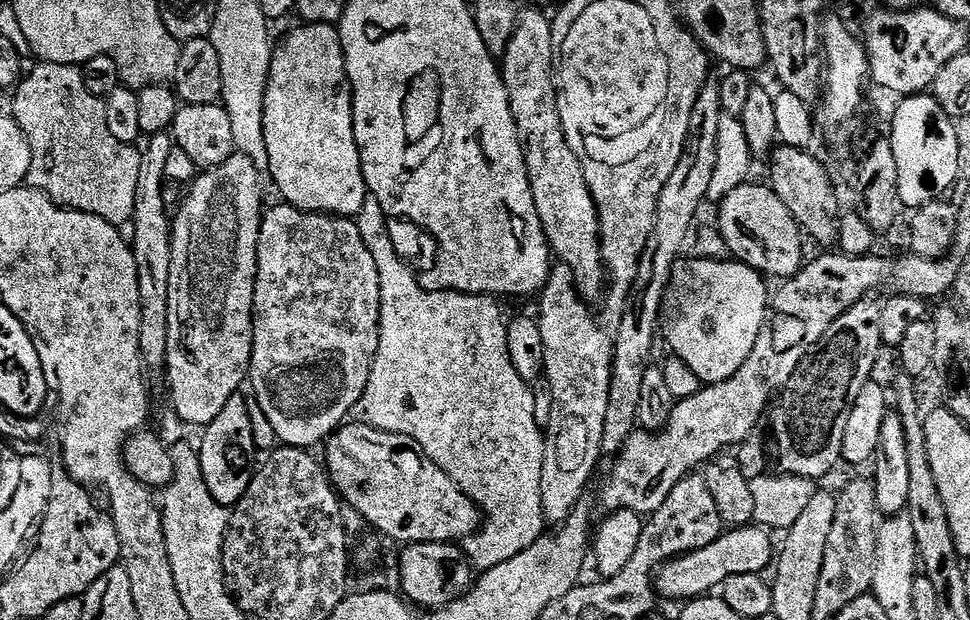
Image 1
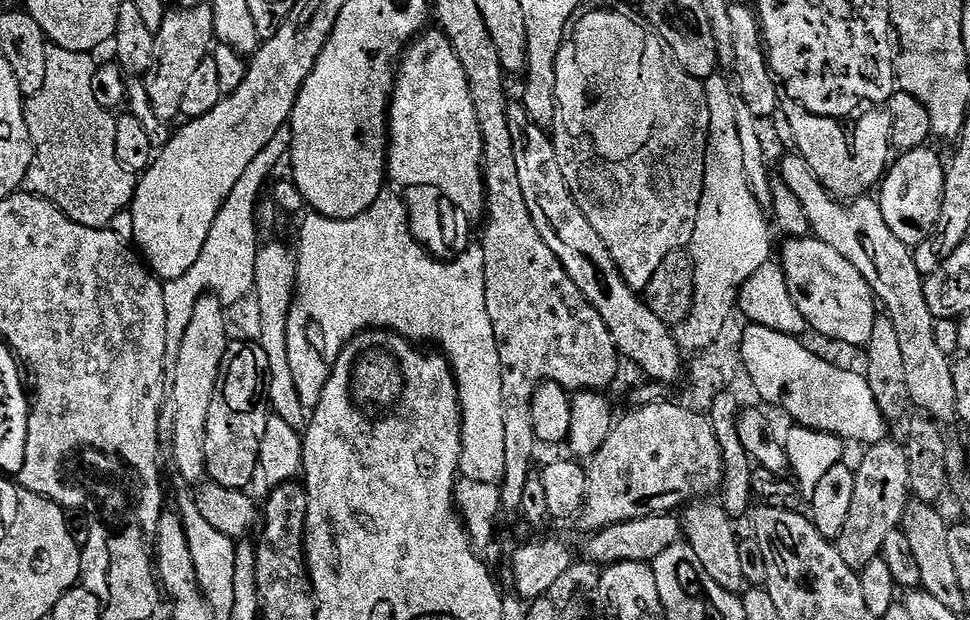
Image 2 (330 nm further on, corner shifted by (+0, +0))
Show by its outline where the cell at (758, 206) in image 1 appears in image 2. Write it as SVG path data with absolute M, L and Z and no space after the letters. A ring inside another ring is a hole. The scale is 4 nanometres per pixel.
M811 235L788 238L783 243L778 263L784 271L786 286L790 286L790 298L794 298L794 306L798 306L805 325L828 340L863 349L870 342L878 317L878 301L866 278L834 246L826 246L826 242Z

